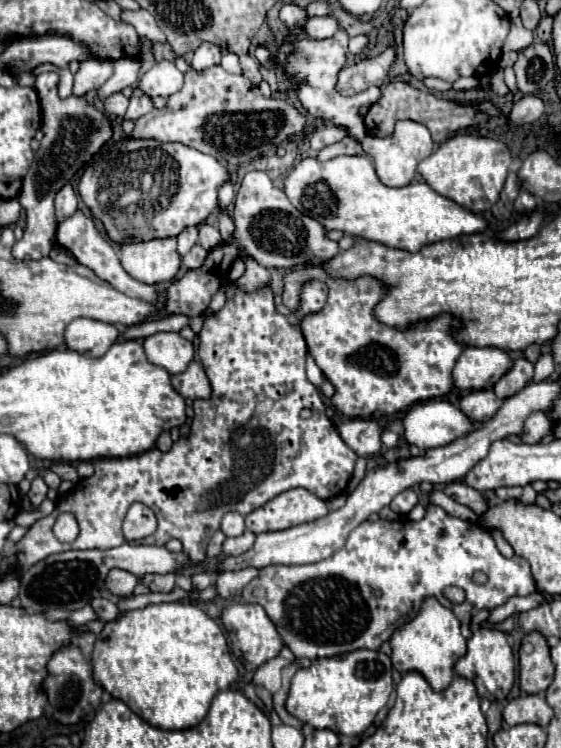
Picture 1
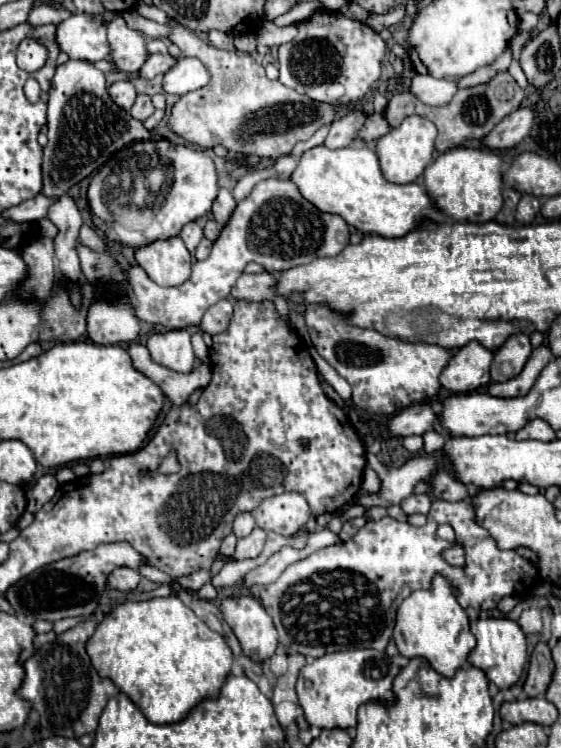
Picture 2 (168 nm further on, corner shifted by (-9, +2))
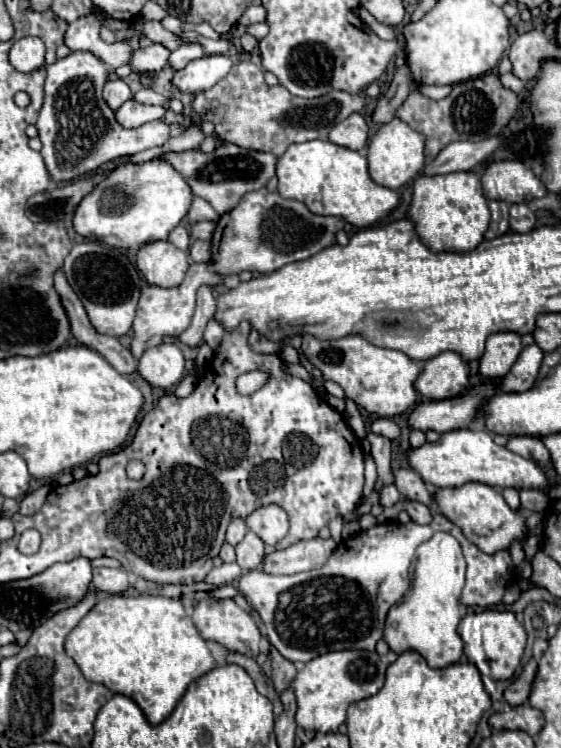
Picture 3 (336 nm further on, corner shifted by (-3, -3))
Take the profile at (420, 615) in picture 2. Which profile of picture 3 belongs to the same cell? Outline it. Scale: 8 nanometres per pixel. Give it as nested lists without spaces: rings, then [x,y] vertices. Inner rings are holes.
[[[437,532],[429,542],[423,542],[417,548],[413,588],[387,614],[385,642],[389,644],[389,648],[395,654],[415,650],[433,668],[457,664],[463,656],[463,640],[457,634],[457,624],[466,615],[466,607],[459,602],[463,584],[465,558],[461,554],[461,546],[451,534]]]

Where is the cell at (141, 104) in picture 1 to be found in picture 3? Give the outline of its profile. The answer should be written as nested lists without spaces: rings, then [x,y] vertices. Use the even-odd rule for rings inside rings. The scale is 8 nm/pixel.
[[[129,100],[115,114],[117,114],[117,120],[121,122],[121,126],[137,128],[137,126],[143,126],[147,122],[159,120],[165,114],[165,108],[161,108],[161,106],[145,106],[145,104],[139,104],[135,100]]]

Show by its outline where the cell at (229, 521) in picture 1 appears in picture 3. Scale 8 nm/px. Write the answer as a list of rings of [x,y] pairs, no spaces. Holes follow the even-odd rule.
[[[243,518],[231,520],[231,524],[229,524],[229,528],[227,528],[227,542],[233,544],[233,546],[239,544],[241,538],[245,536],[245,532],[247,532],[247,526],[245,526],[245,520],[243,520]]]

